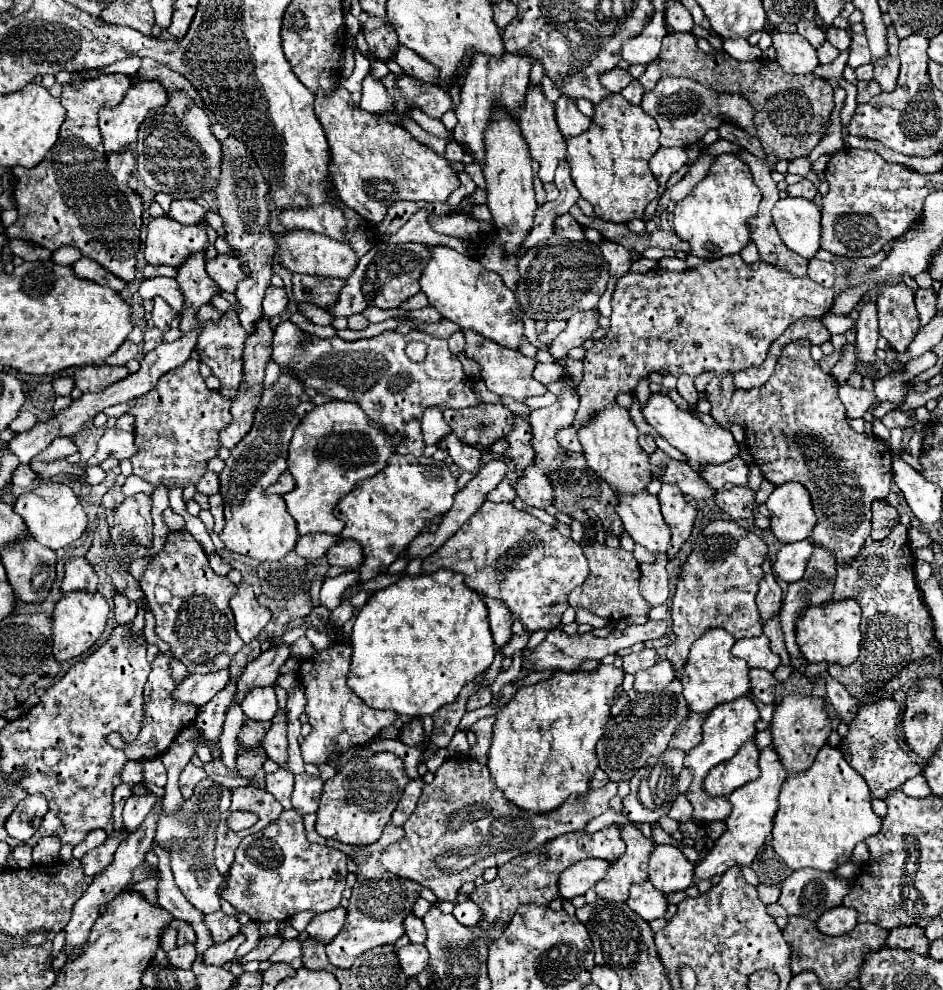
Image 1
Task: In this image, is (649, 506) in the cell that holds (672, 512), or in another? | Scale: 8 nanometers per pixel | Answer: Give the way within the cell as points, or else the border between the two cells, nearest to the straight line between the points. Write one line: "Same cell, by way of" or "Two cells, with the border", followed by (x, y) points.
Two cells, with the border (657, 496), (657, 498), (659, 499), (660, 509), (663, 518), (665, 519), (665, 522), (671, 527), (672, 532), (669, 545), (667, 546), (666, 554)

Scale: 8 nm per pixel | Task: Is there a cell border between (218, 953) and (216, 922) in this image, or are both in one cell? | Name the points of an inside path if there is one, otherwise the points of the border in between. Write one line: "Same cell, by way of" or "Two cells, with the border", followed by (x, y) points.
Two cells, with the border (213, 944), (222, 944), (223, 942), (230, 940), (231, 938), (233, 938), (233, 936), (236, 936), (238, 933), (240, 933)

